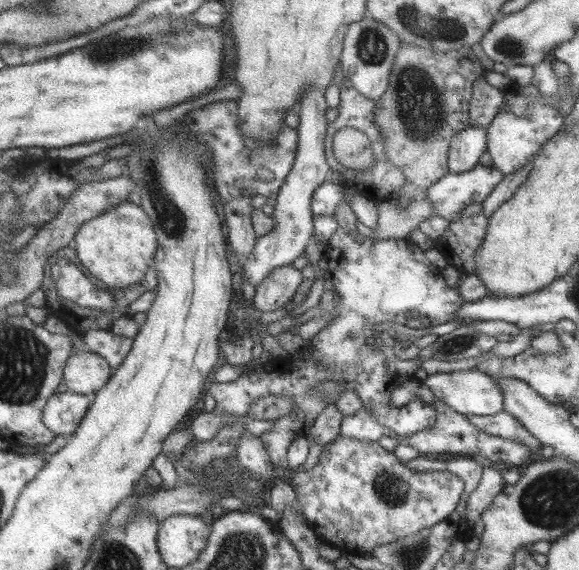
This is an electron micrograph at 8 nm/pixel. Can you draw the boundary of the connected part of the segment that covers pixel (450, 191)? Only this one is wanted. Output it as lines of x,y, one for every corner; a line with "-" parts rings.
478,163
472,170
445,174
428,188
426,197
434,205
434,215
452,222
460,218
464,207
483,203
504,176
494,165

